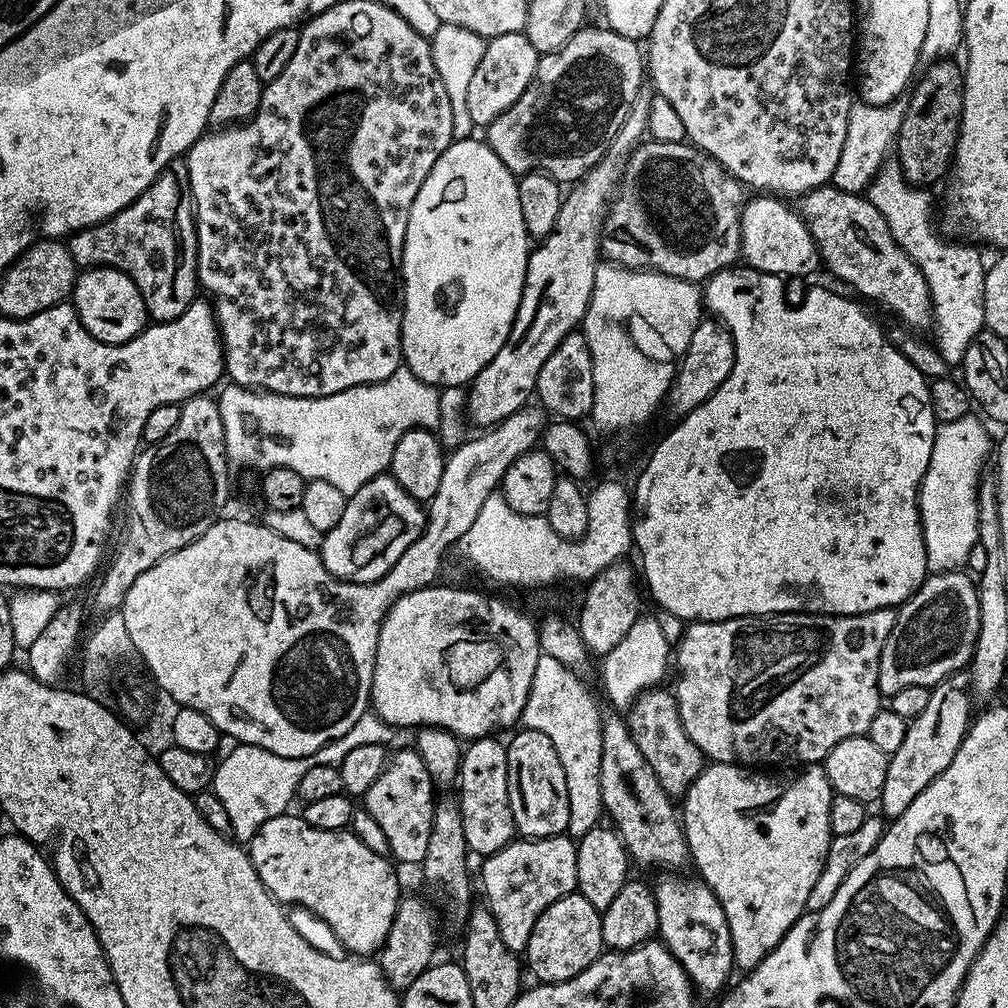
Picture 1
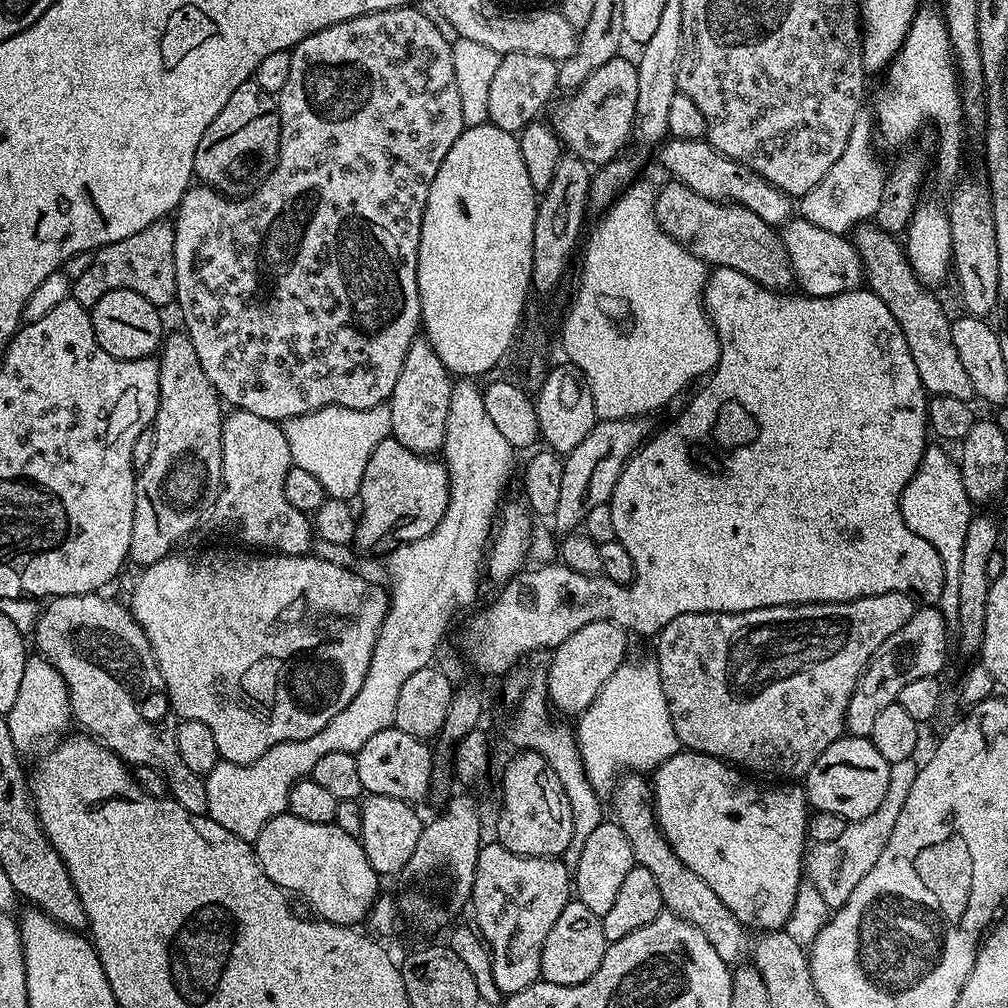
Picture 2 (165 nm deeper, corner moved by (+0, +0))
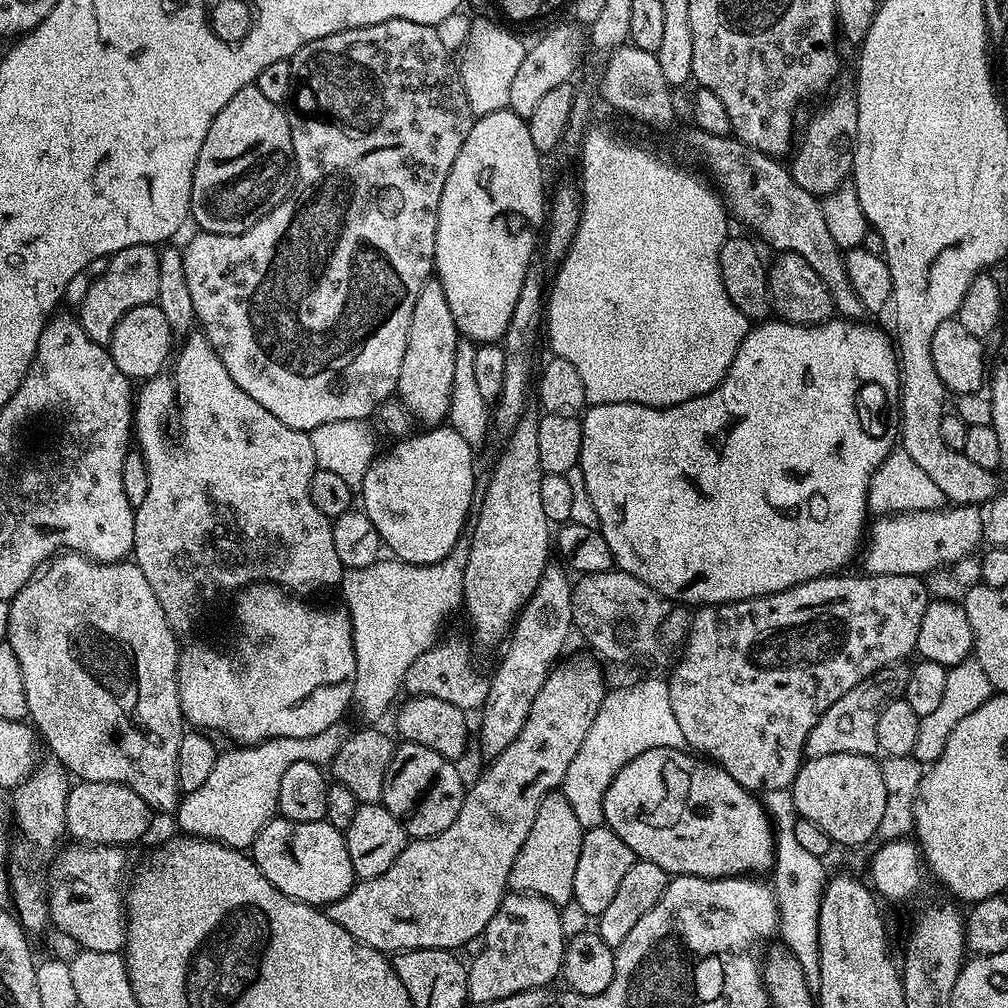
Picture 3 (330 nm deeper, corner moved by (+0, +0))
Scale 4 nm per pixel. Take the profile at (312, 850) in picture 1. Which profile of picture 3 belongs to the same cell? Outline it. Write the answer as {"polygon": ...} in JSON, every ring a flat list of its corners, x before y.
{"polygon":[[273,818,257,834,250,855,275,888,304,904,333,904,357,883,354,866,350,866,344,833,330,826,325,819,299,824,293,820]]}

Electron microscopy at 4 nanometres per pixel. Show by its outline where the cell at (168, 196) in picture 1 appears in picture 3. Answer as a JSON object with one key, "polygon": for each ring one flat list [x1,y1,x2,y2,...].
{"polygon":[[153,245,126,246,108,257,106,274,91,281,85,297,78,308,84,312,84,321,80,324,113,324,118,326,116,316,123,318,130,310,146,306,155,301,158,294,158,258,159,251]]}

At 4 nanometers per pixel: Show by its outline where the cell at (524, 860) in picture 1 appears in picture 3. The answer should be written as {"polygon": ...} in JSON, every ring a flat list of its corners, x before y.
{"polygon":[[509,891,498,906,494,918,486,926,482,937,484,949,473,958,468,969,468,999,476,1006,494,1002,498,998,510,998,522,990,551,985,551,980,561,975,564,966,564,924,560,921,561,909,541,896,529,896,527,892]]}

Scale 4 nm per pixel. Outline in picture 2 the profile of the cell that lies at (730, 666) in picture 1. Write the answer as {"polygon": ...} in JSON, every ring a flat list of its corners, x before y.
{"polygon":[[891,592,874,594,841,604,783,604,773,608,755,608,749,612,691,612,674,618,655,637,654,659,656,665,660,667,662,690,666,694,666,702,670,706,670,718,674,722,674,730,678,734,681,745,685,749,701,752,733,766,739,766,749,773,761,772,764,776,781,776,784,779,781,781,784,782,799,781,808,775,810,766,818,762,822,750,826,750,826,746,830,746,845,735,846,706,850,702,850,694,854,694,854,686,860,680,860,675,872,661,878,646,882,646,882,642,886,642,890,634,902,630,902,626,906,626,906,622,910,622,910,618,916,613,917,607,917,601,911,600,906,594]]}

